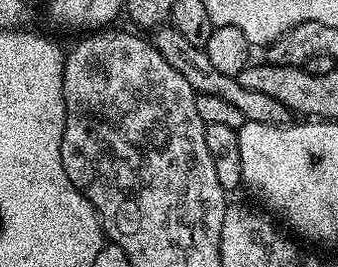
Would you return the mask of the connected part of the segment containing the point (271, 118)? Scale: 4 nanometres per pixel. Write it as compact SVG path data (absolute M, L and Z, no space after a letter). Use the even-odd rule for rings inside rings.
M172 24L162 25L154 34L157 34L152 35L151 38L154 48L161 53L163 60L167 60L167 64L171 64L171 68L175 68L175 72L179 72L179 76L183 76L183 80L187 80L187 84L191 84L191 88L198 94L220 96L221 99L235 104L235 108L239 108L239 112L243 112L247 122L283 126L290 121L290 110L283 104L279 104L279 100L266 96L264 92L255 92L252 88L243 88L243 84L239 84L237 77L232 78L223 72L218 72L211 64L210 58L207 57L205 48L189 43Z

